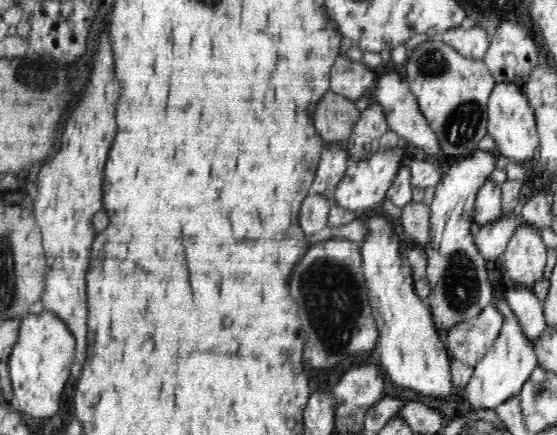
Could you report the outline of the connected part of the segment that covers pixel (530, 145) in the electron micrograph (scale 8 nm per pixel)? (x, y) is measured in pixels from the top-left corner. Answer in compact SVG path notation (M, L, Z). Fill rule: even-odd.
M497 83L488 99L487 106L487 133L496 141L496 151L508 157L509 163L521 165L523 168L528 167L539 145L539 135L534 110L524 91L518 86Z

